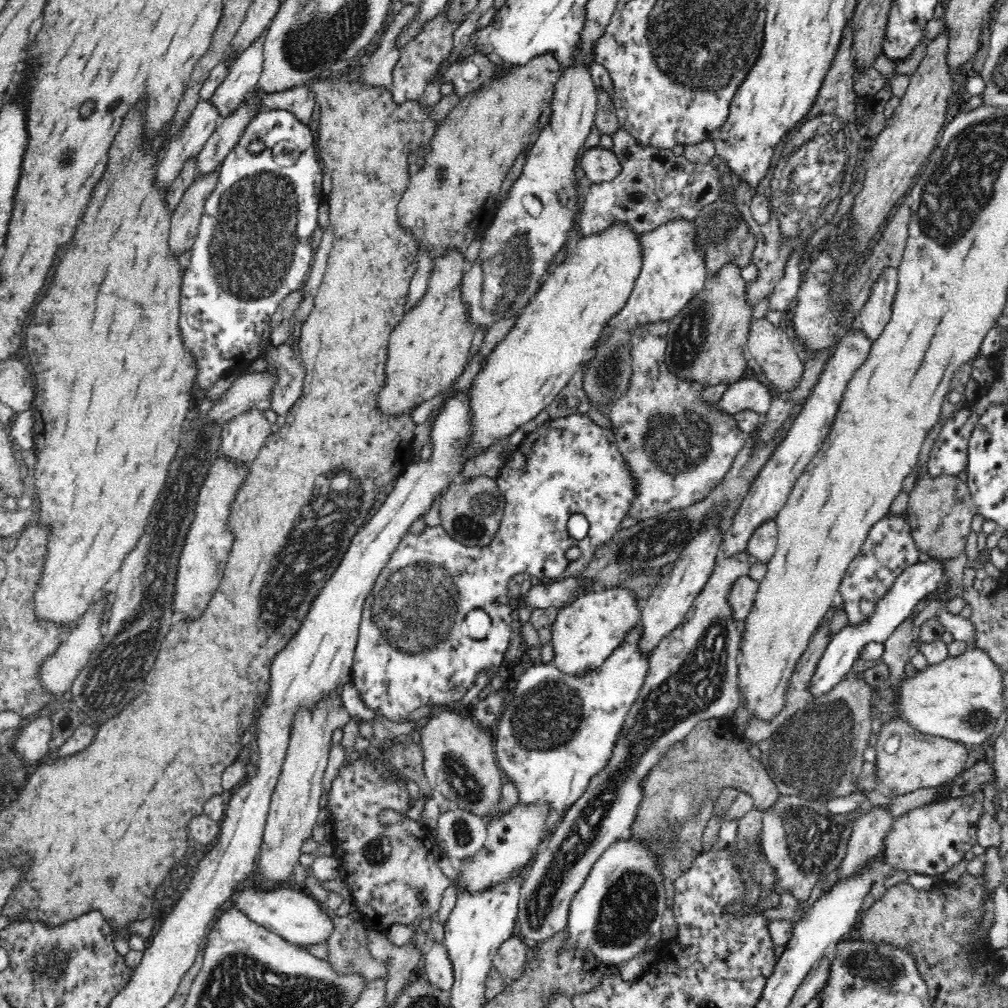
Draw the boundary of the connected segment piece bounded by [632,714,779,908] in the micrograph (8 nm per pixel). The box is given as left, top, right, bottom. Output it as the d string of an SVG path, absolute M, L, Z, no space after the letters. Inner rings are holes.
M732 714L698 721L685 740L674 745L657 764L645 782L645 798L638 809L632 835L650 840L654 852L662 855L662 871L666 877L668 908L673 907L674 881L682 877L703 854L702 836L710 812L719 794L726 788L749 792L756 808L772 806L778 796L775 781L768 774L768 764L754 758L747 741L738 737L732 723ZM747 743L747 745L746 745ZM702 802L702 806L698 804ZM668 826L675 826L674 836Z

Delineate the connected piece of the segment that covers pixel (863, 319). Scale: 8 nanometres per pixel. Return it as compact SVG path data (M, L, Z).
M884 266L870 286L866 304L856 320L873 341L890 320L891 306L897 292L898 266Z

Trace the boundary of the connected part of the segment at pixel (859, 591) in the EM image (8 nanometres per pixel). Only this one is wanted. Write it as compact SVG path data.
M907 510L898 514L888 512L870 526L866 538L862 540L858 552L850 560L836 588L836 599L848 616L847 624L854 629L861 628L877 613L876 610L880 608L897 578L918 562L919 547L914 540Z

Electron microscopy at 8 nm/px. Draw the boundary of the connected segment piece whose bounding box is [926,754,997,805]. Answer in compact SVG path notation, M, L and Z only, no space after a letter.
M993 757L979 758L973 766L962 770L954 779L944 782L946 790L936 792L936 798L928 800L926 805L939 805L957 798L971 797L975 792L982 791L986 786L996 782L995 760Z

